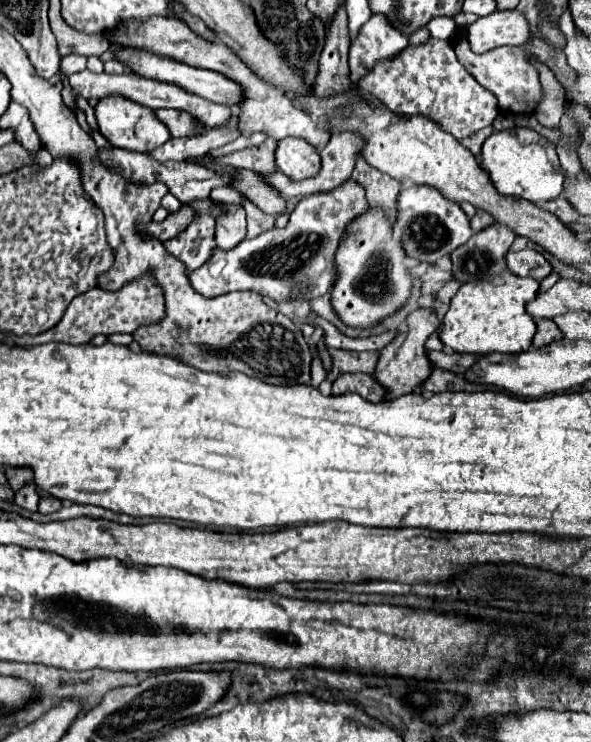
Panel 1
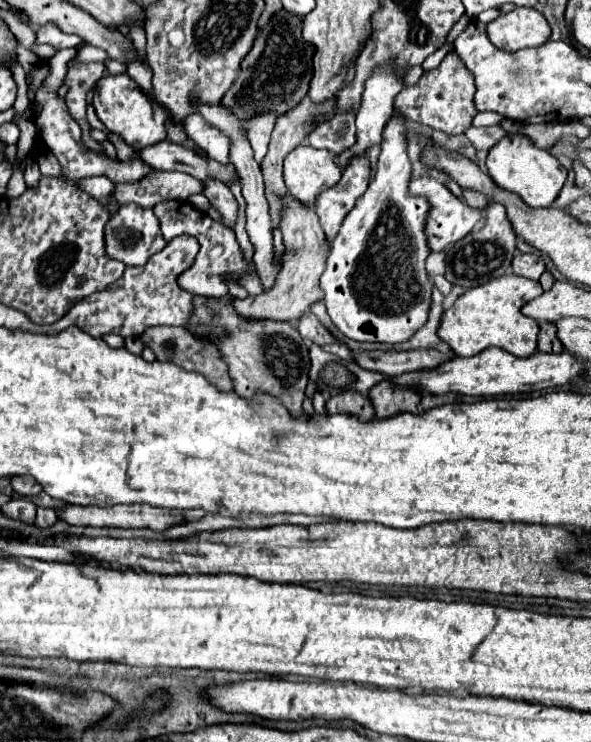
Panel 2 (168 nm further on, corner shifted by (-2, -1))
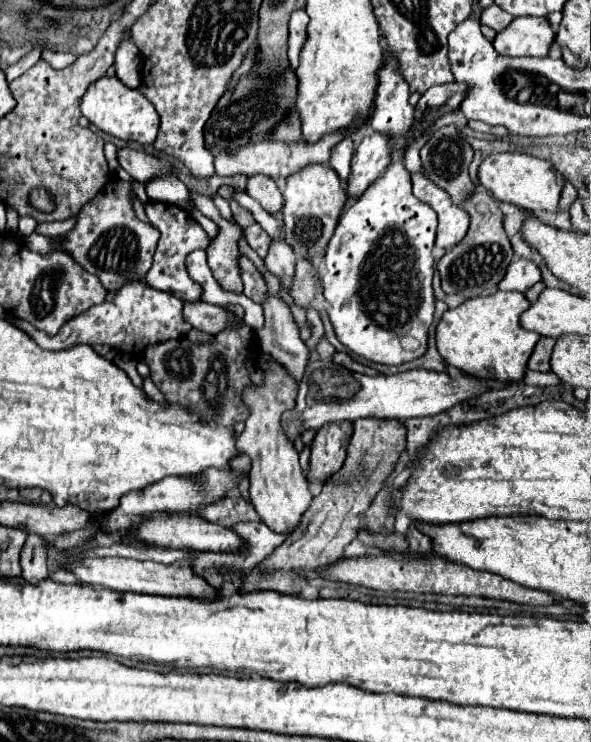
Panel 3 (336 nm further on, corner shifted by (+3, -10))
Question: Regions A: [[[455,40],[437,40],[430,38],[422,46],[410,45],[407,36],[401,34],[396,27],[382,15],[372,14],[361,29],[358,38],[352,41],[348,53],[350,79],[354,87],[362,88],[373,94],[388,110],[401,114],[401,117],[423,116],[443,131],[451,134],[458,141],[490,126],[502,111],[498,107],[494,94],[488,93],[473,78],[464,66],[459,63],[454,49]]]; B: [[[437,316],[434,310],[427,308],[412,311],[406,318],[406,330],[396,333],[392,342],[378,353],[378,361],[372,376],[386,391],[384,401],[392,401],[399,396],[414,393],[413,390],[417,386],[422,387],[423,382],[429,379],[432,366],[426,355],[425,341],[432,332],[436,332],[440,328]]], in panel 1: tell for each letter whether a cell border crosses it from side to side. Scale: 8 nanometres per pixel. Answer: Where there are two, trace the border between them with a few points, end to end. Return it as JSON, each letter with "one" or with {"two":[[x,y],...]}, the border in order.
{"A":{"two":[[409,44],[396,56],[380,60],[357,83],[358,85]]},"B":"one"}

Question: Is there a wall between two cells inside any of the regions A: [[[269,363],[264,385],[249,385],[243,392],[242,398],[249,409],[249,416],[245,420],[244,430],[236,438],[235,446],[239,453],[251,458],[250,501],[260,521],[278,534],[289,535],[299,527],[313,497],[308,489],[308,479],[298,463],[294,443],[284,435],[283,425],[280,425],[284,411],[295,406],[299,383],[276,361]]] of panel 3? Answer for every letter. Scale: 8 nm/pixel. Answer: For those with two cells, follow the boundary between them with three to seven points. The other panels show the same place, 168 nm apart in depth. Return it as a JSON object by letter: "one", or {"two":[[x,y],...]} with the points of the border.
{"A":"one"}

